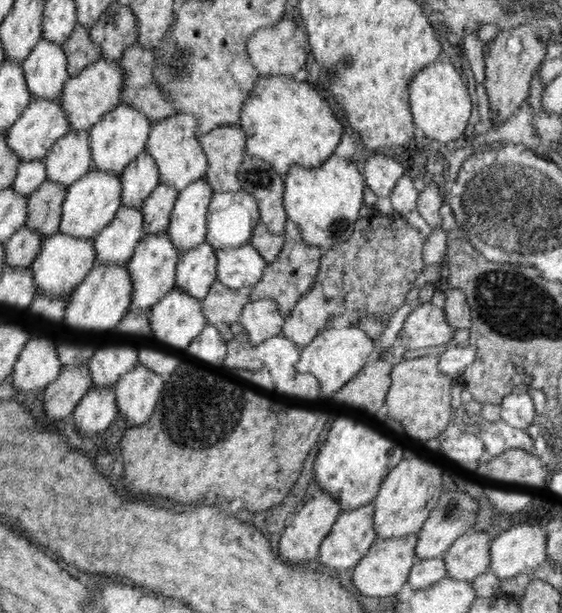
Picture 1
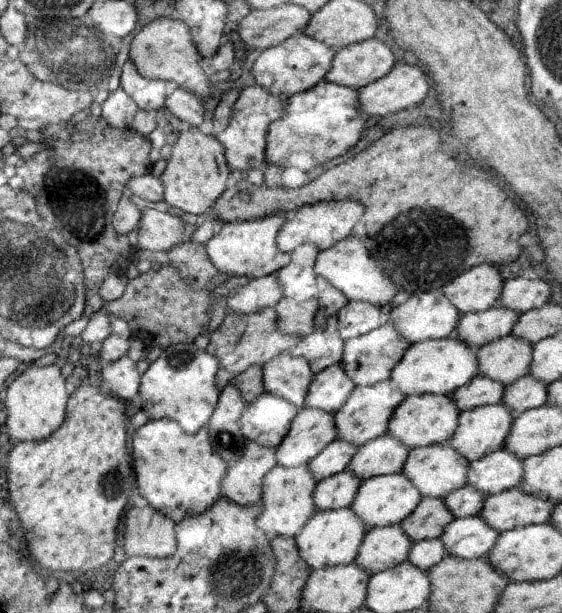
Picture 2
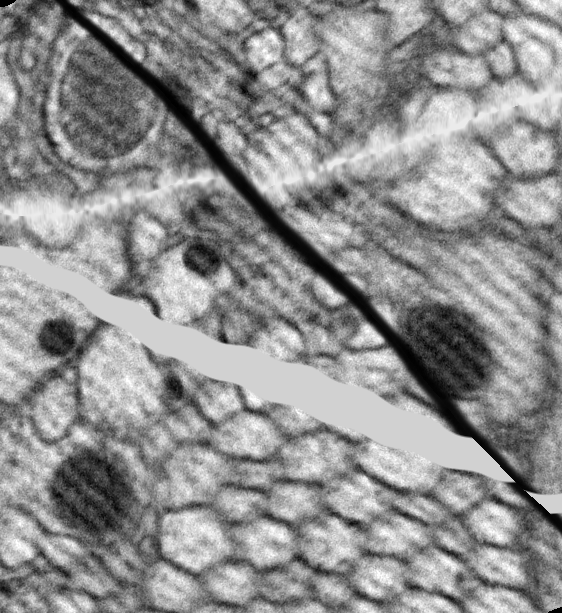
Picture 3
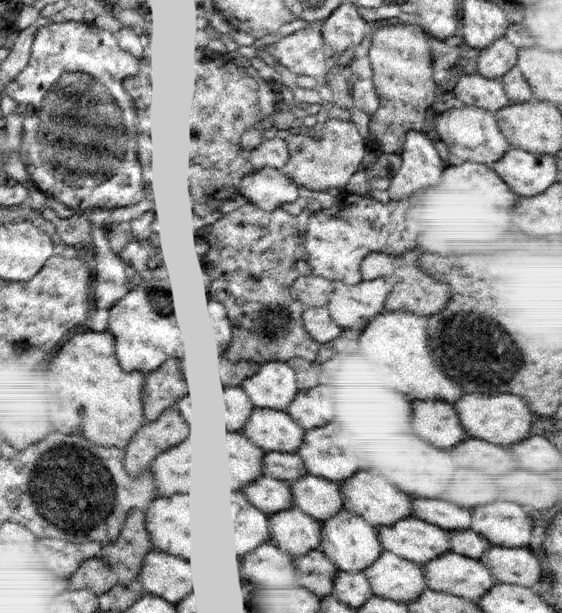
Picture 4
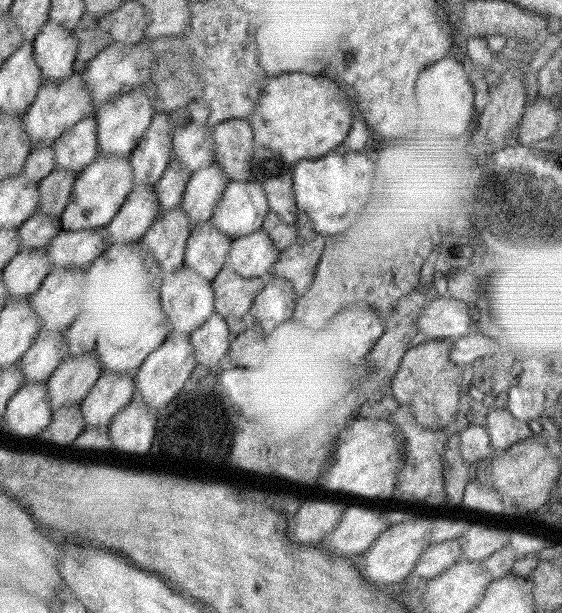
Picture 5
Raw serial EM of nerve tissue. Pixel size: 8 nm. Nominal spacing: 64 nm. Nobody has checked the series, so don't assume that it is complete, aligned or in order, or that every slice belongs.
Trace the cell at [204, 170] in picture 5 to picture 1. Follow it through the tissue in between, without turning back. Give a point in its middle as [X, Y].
[189, 227]

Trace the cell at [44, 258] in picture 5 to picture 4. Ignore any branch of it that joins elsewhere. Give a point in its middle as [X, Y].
[391, 576]

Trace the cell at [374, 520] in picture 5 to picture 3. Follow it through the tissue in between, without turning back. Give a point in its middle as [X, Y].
[523, 148]

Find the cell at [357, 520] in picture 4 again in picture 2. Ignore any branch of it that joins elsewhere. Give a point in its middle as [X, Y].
[434, 469]

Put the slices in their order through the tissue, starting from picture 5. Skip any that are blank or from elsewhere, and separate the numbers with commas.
5, 1, 2, 3, 4

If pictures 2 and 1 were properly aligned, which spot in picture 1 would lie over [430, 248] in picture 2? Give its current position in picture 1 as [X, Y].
[189, 417]

